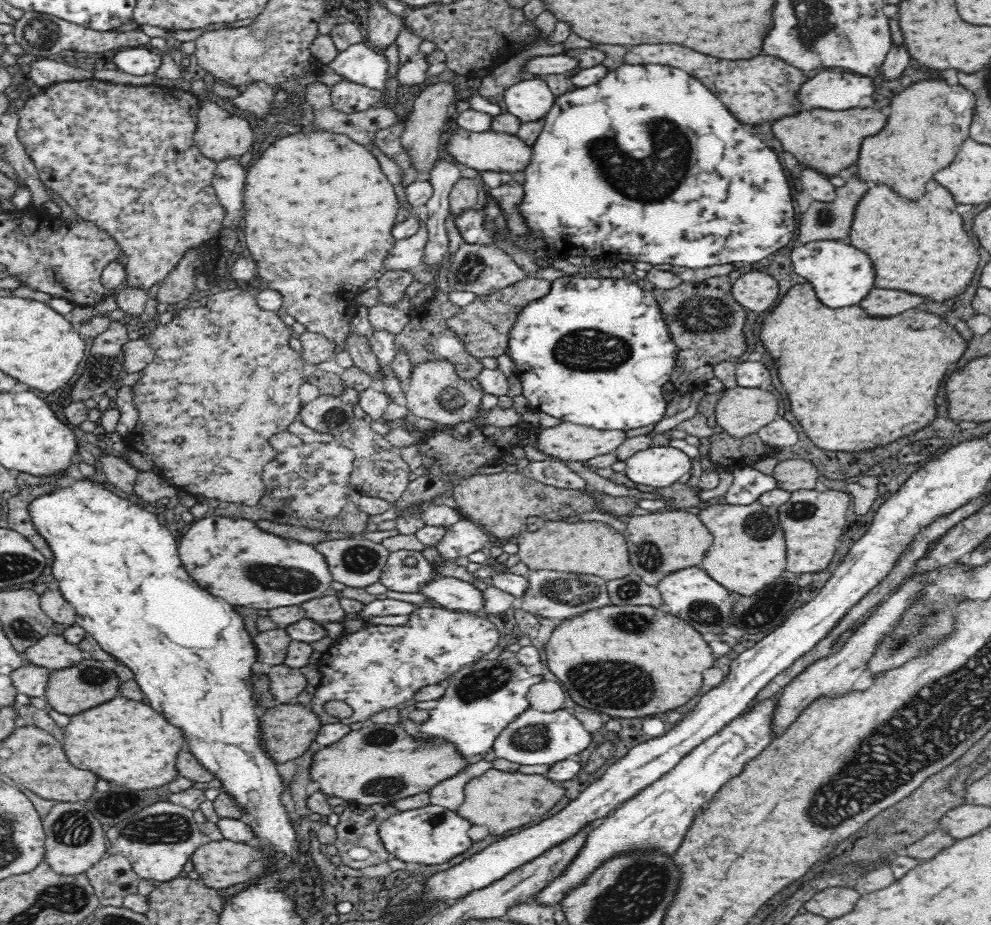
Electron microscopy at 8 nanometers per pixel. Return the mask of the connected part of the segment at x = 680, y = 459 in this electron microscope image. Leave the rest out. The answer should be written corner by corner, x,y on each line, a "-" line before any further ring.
657,446
640,450
626,461
625,474
635,484
654,486
657,489
670,487
690,473
690,458
671,446

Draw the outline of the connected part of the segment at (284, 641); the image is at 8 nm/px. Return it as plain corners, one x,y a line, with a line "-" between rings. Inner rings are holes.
277,627
274,630
259,631
252,638
257,648
257,660
268,665
284,665
284,659
292,638
287,629

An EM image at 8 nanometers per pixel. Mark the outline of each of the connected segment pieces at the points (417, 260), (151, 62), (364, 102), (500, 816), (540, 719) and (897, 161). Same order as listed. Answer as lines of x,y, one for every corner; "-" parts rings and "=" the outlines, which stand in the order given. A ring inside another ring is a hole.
422,222
419,224
419,231
414,236
395,241
394,246
384,256
382,267
386,272
399,270
412,272
416,268
421,268
427,242
427,224
=
145,47
121,49
109,55
118,70
134,76
152,74
160,68
161,57
=
344,77
328,87
330,87
333,108
340,110
340,112
346,112
346,114
368,110
380,100
383,93
381,90
352,82
=
492,768
486,774
470,780
466,784
466,788
464,788
464,794
466,794
466,800
458,808
458,814
462,818
470,820
472,824
486,824
490,828
488,834
499,835
508,832
508,830
520,828
520,826
532,822
533,819
542,816
542,814
546,814
564,796
564,788
560,788
560,785
556,784
556,782
552,782
552,780
548,780
544,776
538,776
538,774
528,776
528,774
520,774
518,771
510,774
510,772
500,772
500,770
=
530,707
507,724
506,728
496,736
491,749
496,757
517,765
552,765
554,762
567,759
572,754
582,752
590,744
590,740
592,740
590,734
582,727
578,718
569,714
566,709
542,712
=
926,80
908,86
892,100
884,130
862,142
856,176
872,184
886,184
902,198
922,198
926,194
922,184
948,166
968,138
974,106
974,94
962,86
948,86
944,80

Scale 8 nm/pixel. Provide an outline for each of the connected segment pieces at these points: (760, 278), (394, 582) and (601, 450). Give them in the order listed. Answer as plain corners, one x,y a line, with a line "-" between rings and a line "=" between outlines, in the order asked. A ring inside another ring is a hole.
748,272
730,286
730,293
748,312
766,312
778,298
778,282
764,272
=
403,549
389,554
379,581
394,592
418,592
420,586
439,575
420,551
-
406,558
416,558
416,564
406,565
=
561,422
553,428
539,430
534,447
552,459
584,463
614,453
625,439
622,430
599,430

